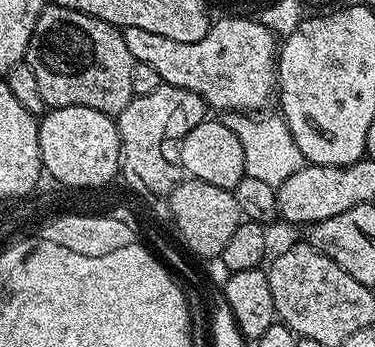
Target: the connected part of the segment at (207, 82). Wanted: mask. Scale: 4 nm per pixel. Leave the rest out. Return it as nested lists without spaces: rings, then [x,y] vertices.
[[[213,19],[206,38],[198,38],[198,42],[174,42],[174,38],[162,38],[162,34],[138,26],[123,29],[123,33],[126,50],[130,50],[135,63],[151,66],[163,83],[203,96],[209,109],[260,114],[271,100],[273,103],[278,88],[278,37],[259,19]]]

